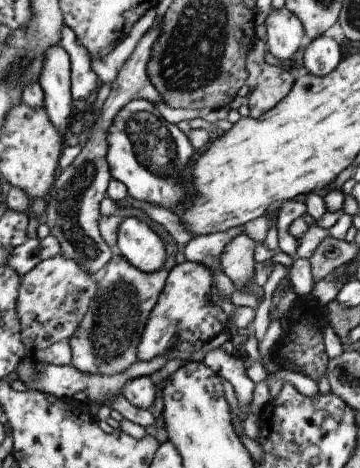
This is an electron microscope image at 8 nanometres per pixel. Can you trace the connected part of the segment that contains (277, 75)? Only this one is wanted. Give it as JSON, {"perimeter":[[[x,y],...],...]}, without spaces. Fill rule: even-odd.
{"perimeter":[[[256,38],[245,60],[245,67],[249,72],[245,84],[251,86],[247,103],[249,116],[252,118],[260,118],[273,109],[295,83],[288,71],[266,62],[264,59],[266,51],[267,43]]]}

